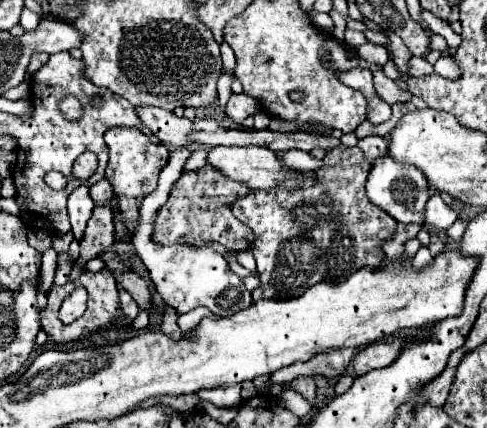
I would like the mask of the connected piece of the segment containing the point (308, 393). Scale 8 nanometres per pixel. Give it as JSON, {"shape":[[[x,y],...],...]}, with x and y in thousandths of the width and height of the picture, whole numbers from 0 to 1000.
{"shape":[[[612,881],[608,890],[595,895],[595,904],[604,914],[612,914],[616,923],[624,923],[637,942],[645,942],[645,932],[649,932],[649,895],[645,895],[641,881]]]}

